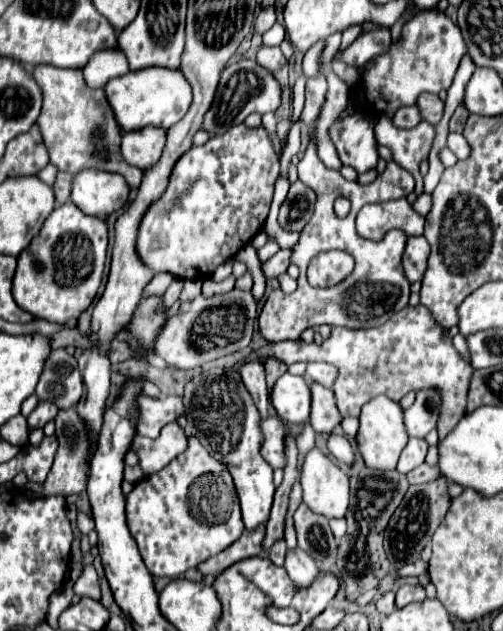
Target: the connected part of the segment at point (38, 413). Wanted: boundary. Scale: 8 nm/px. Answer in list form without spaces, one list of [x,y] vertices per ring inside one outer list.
[[[38,401],[36,409],[28,417],[30,429],[32,427],[44,427],[44,423],[50,421],[50,419],[54,419],[56,413],[58,413],[58,407],[54,403],[50,403],[50,401]]]

